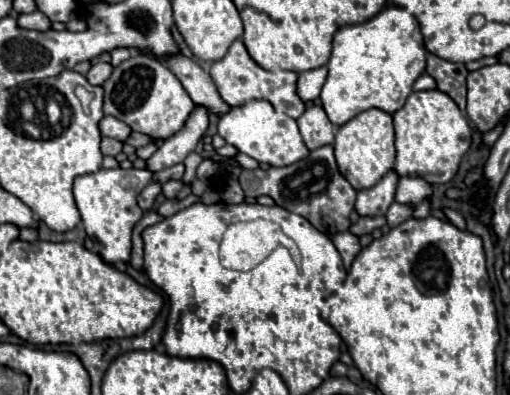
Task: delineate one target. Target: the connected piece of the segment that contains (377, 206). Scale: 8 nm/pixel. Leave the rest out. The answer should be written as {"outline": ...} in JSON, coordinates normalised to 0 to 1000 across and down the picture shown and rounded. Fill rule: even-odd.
{"outline":[[[763,430],[735,471],[700,486],[696,532],[708,547],[751,547],[775,506],[778,461],[782,461],[782,441],[775,430]]]}

